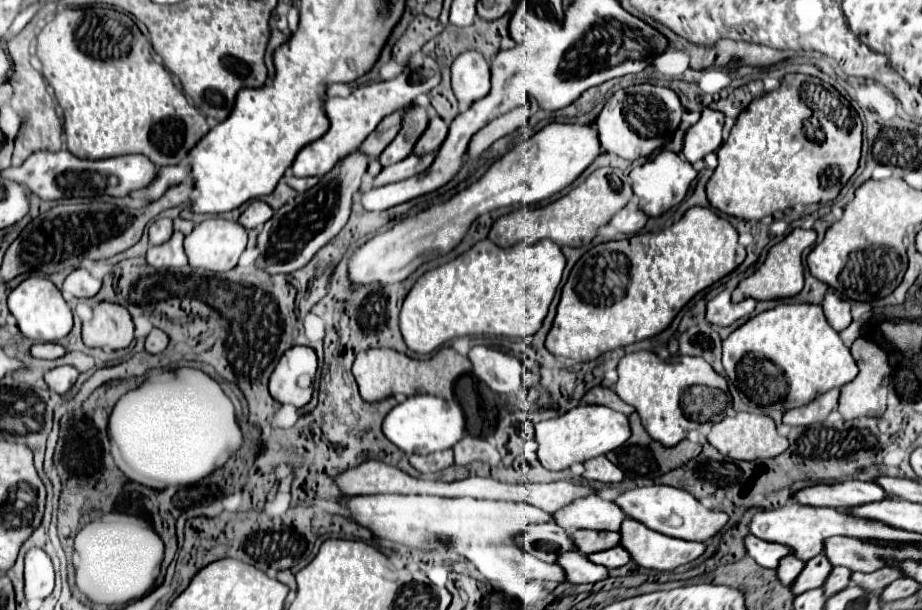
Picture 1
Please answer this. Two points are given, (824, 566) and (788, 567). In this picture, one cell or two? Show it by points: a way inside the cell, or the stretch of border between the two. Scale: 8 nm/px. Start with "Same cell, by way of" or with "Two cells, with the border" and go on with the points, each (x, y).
Two cells, with the border (789, 587), (790, 583), (793, 583), (793, 580), (797, 578), (797, 576), (801, 573), (802, 567), (805, 567), (805, 562)

